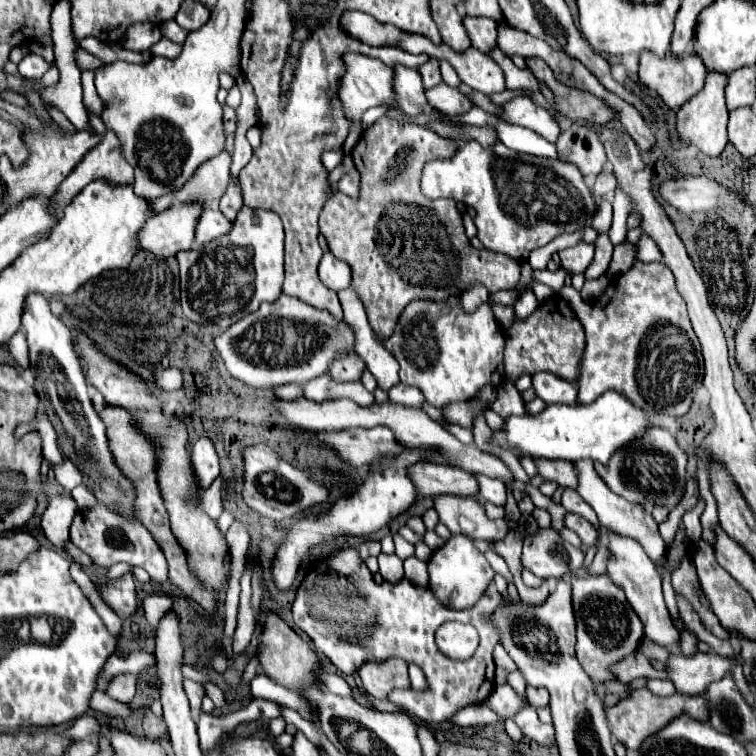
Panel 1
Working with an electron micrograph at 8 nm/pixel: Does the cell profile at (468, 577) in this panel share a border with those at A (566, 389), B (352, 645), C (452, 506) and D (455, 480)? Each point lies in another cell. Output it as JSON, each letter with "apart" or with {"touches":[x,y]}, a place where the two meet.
{"A":"apart","B":{"touches":[453,606]},"C":{"touches":[464,535]},"D":"apart"}

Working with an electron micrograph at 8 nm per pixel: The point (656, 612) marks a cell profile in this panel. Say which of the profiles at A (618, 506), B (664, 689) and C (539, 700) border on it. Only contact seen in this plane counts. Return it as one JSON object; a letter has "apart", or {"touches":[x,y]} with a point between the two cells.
{"A":{"touches":[638,543]},"B":"apart","C":"apart"}

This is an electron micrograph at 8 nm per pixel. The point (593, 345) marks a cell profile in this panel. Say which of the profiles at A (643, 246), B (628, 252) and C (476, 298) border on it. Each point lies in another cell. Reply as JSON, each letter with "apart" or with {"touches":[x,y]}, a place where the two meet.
{"A":{"touches":[647,262]},"B":{"touches":[625,271]},"C":"apart"}

